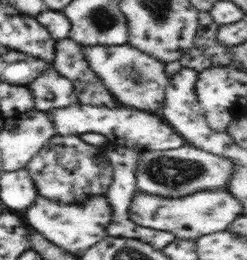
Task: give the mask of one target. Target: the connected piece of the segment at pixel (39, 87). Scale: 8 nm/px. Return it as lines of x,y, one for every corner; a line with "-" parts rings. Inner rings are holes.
54,69
43,73
41,79
35,79
27,87
31,87
30,91
35,97
34,109
37,111
51,112
79,103
79,97
75,95
71,81
67,77
61,77

